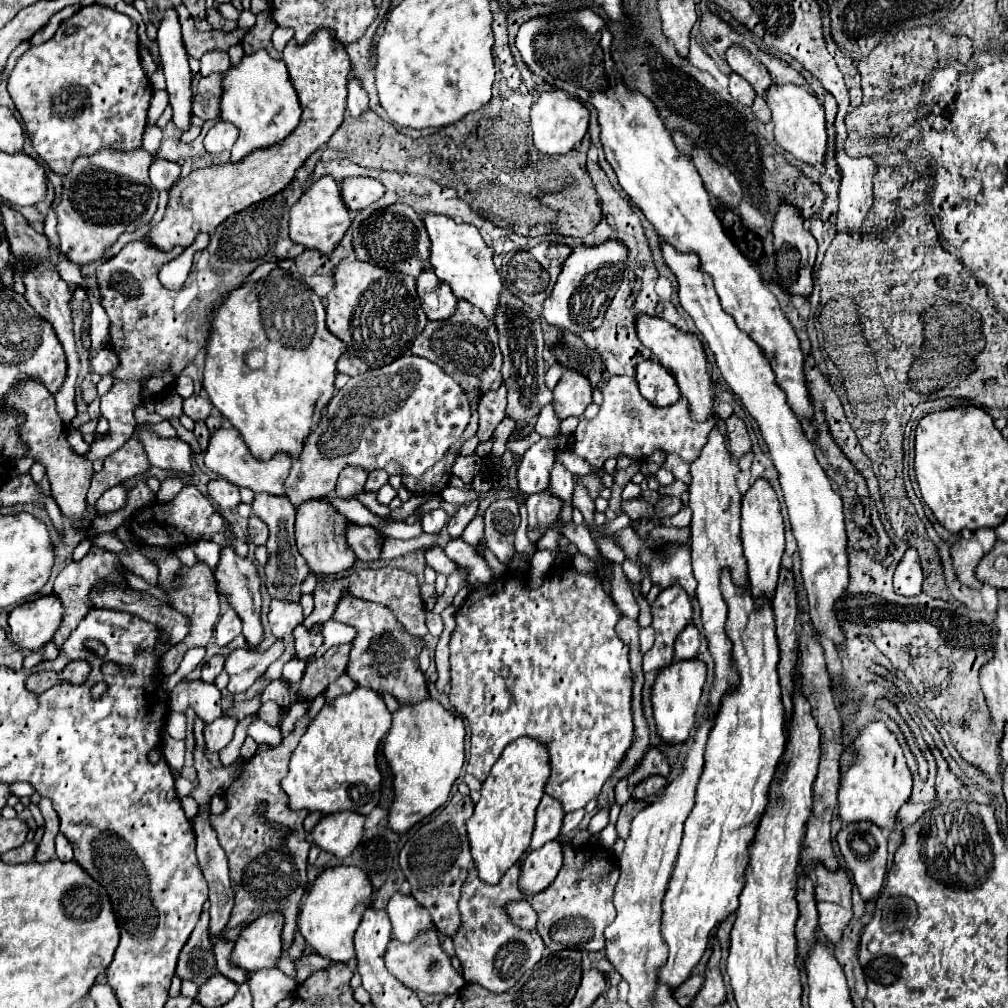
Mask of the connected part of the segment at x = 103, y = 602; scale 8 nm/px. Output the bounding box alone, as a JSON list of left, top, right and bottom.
[92,585,188,659]

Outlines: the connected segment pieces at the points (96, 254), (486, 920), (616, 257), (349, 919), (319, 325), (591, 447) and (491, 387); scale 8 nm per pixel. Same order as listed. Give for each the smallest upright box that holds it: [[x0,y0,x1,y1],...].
[[56,149,158,265],[454,859,544,993],[542,239,628,335],[298,867,374,963],[202,267,346,459],[572,375,716,469],[412,301,502,407]]

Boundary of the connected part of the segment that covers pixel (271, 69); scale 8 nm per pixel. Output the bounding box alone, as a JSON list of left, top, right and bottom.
[220,51,302,161]

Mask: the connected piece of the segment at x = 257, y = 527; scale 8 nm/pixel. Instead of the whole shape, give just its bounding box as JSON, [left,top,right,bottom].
[248,515,268,545]

